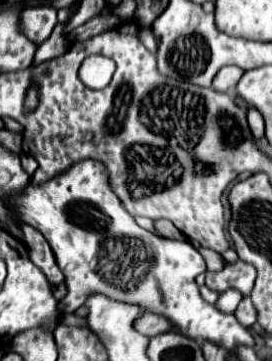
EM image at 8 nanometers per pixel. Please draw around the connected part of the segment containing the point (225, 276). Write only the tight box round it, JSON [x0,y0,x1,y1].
[207,261,255,297]

